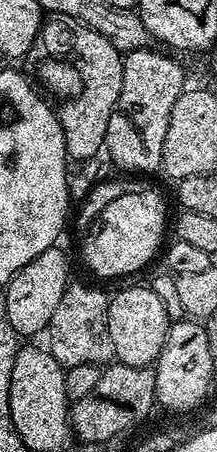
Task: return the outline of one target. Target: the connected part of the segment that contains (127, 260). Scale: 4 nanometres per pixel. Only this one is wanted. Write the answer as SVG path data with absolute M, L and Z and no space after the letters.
M134 188L129 194L106 204L103 212L98 212L94 224L83 235L80 254L100 278L124 278L127 274L136 274L156 253L156 257L161 253L167 218L164 202L154 191Z

